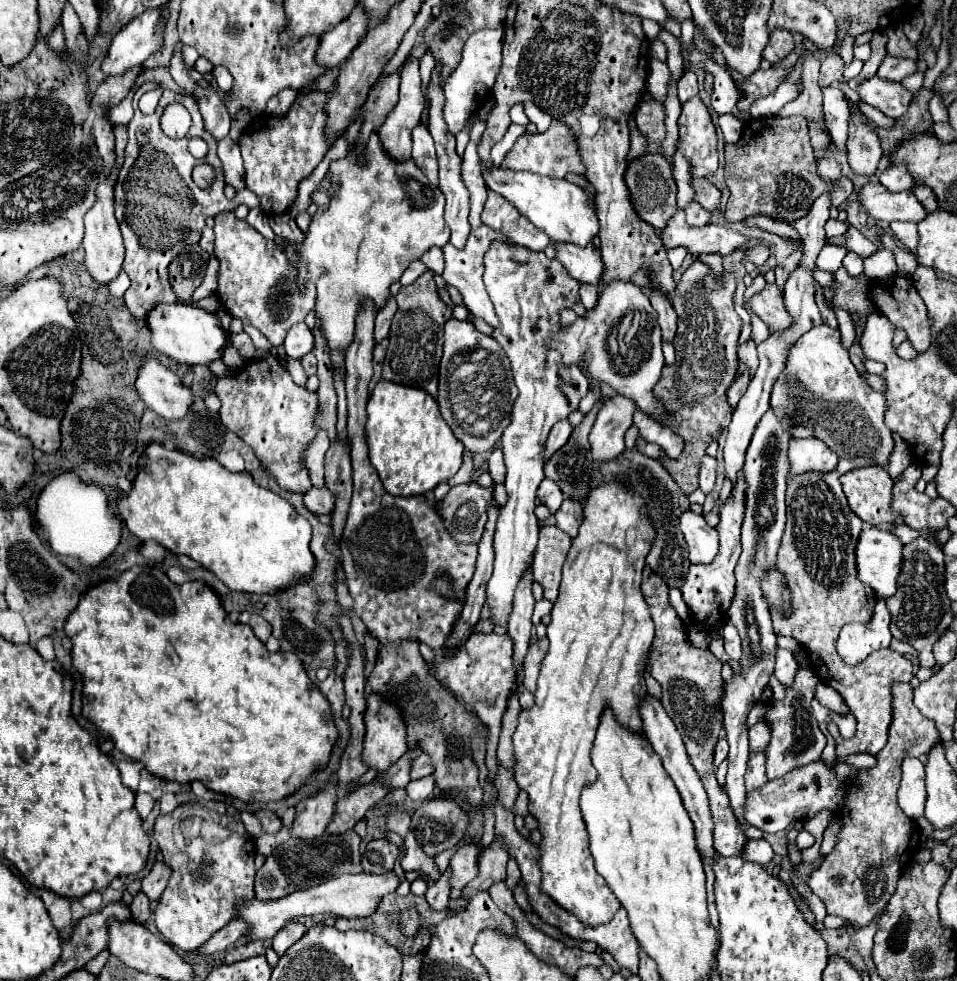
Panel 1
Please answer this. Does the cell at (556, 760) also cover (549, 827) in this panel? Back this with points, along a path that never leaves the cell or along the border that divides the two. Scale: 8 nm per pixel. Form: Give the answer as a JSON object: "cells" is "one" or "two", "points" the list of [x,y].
{"cells":"one","points":[[556,793]]}

